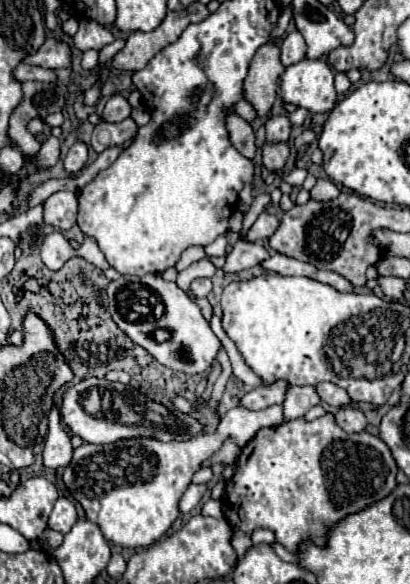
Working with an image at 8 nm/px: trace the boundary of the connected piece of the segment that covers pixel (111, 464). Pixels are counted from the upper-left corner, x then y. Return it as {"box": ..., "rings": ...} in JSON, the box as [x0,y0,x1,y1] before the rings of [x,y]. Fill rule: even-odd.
{"box":[62,405,282,549],"rings":[[[240,405],[222,417],[216,433],[194,437],[190,443],[164,443],[158,439],[126,439],[102,447],[86,443],[74,449],[74,459],[64,469],[62,479],[72,497],[84,507],[86,517],[100,525],[106,541],[128,549],[150,547],[182,515],[178,503],[192,483],[192,475],[204,460],[220,449],[220,443],[224,443],[226,437],[234,437],[236,444],[243,448],[258,429],[280,423],[282,405],[270,405],[260,411],[242,409]]]}

